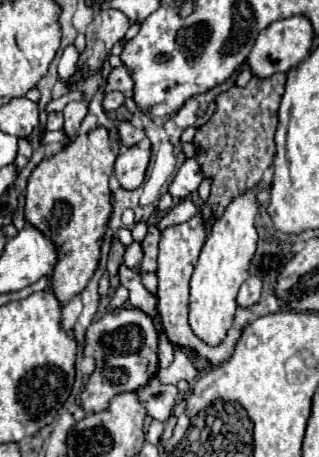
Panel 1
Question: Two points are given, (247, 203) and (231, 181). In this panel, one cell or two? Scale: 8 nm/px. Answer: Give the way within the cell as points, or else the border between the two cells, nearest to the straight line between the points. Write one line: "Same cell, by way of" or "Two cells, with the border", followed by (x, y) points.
Two cells, with the border (213, 220), (217, 220), (223, 215), (227, 205), (235, 197), (257, 187)

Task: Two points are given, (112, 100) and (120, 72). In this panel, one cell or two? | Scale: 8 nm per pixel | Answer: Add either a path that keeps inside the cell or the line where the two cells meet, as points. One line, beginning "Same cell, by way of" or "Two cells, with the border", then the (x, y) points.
Two cells, with the border (106, 92), (120, 91), (123, 94)

